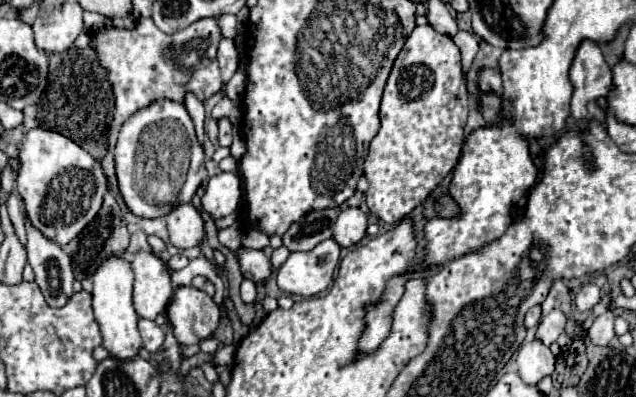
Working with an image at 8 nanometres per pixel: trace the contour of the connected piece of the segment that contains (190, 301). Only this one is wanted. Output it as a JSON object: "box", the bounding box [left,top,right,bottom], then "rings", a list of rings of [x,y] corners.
{"box":[167,286,221,346],"rings":[[[185,286],[175,290],[167,316],[179,344],[189,346],[215,334],[221,322],[221,306],[207,292]]]}

